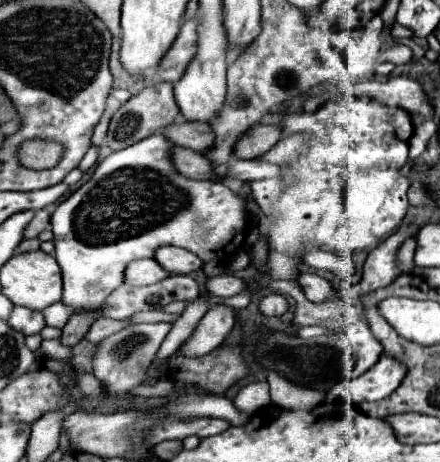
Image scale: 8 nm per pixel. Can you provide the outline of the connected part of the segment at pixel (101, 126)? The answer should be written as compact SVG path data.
M105 111L96 127L94 128L93 136L91 138L91 143L94 146L100 147L104 137L108 132L108 127L110 123L111 115Z

